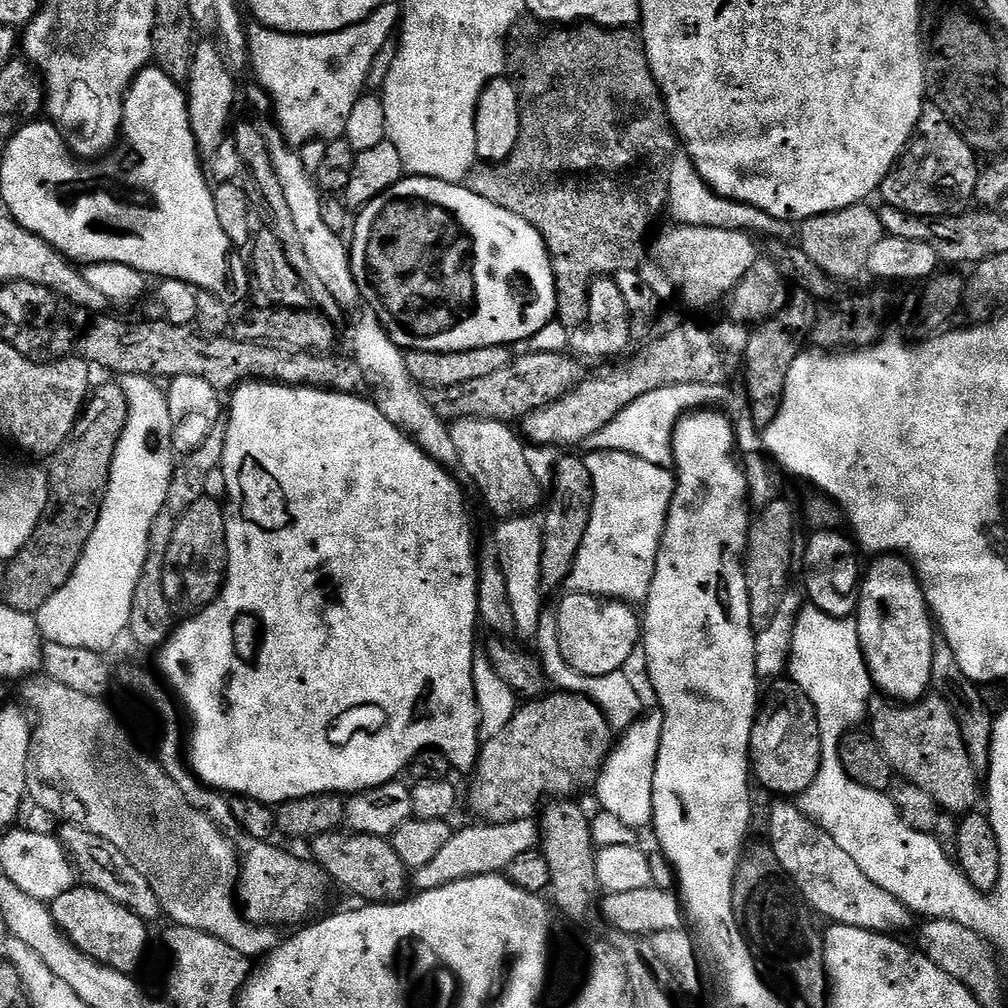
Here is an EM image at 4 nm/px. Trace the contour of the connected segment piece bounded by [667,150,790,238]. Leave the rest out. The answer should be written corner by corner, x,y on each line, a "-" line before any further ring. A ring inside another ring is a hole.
681,150
677,158
678,166
673,171
670,183
670,194
668,195
667,211
677,225
689,224
695,228
721,228
722,230
734,230
735,232
746,232
757,234
761,232
764,236
776,236
772,238
784,238
790,228
789,221
779,220
762,210
758,210
749,204
743,204
737,200
727,200
719,196
705,180
698,174
694,162
688,157
687,151

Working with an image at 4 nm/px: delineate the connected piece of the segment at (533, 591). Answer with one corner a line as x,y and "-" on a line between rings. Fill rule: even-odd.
531,515
513,516
505,519
496,528
494,547
498,553
498,563
506,578
506,590
510,598
512,613
516,619
515,629
528,638
535,637
542,605
540,605
540,563
542,562
542,538
544,529
539,519

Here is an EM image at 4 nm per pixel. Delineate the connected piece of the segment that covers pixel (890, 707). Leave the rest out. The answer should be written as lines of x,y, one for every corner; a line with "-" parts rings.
929,694
915,704
903,706
896,702
883,703
871,705
870,735
892,763
893,773
901,772
907,783
926,790
945,813
971,813
979,800
981,803
982,780
970,762
954,710
938,694

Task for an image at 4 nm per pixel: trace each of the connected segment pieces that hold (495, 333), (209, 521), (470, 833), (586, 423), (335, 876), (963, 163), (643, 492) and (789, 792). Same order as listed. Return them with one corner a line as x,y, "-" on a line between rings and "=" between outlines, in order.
409,175
359,209
351,234
350,251
356,279
361,285
366,286
367,291
368,288
372,291
371,311
380,319
392,341
402,349
413,352
461,352
495,344
516,346
519,340
531,341
532,336
538,334
538,330
542,330
557,319
556,275
552,269
552,256
548,253
542,234
538,234
538,230
534,230
534,226
530,226
526,218
518,218
518,214
510,214
510,210
494,206
494,202
486,202
486,198
478,198
478,194
474,194
463,183
=
202,497
178,522
174,530
174,538
170,538
170,550
167,563
176,567
180,575
180,584
193,604
199,610
212,604
224,588
224,576
228,574
228,547
226,546
225,505
219,500
=
535,819
515,820
509,824
489,824
487,822
472,822
469,828
453,831
450,842
442,846
442,851
435,858
430,858
426,866
415,869
414,888
417,893
429,892
450,886
454,882
462,882
466,878
475,876
494,876
503,873
518,858
518,854
525,854
526,851
535,849
540,843
540,826
=
723,323
712,324
709,328
703,328
700,324
680,324
677,328
670,329
665,336
658,337
649,348
642,349
625,368
616,368
613,372
598,377
597,380
586,378
577,388
570,390
570,394
558,398
558,402
525,416
522,421
525,432
523,432
523,435
529,441
532,439
534,443
545,444
548,448
568,448
564,450
572,450
575,449
572,448
575,444
585,443
584,445
587,445
593,438
599,437
601,435
600,431
607,424
614,423
624,411
627,413
629,409
636,405
638,398
642,398
646,394
663,392
690,384
727,385
729,383
728,379
735,372
737,375
741,371
750,332
743,324
=
337,830
315,836
310,842
311,859
324,869
333,885
341,884
348,892
361,896
361,901
374,904
396,902
410,888
410,870
398,858
391,839
382,836
358,836
=
935,106
925,107
908,147
880,183
878,196
884,199
887,207
906,210
910,214
955,216
973,203
976,183
982,171
981,165
976,165
976,160
977,153
948,121
946,114
=
589,451
587,455
583,457
583,462
592,475
594,502
590,514
590,526
586,530
586,538
582,538
582,550
578,550
574,570
568,576
567,591
581,592
605,600
647,601
656,569
660,539
664,537
664,528
668,524
668,511
676,493
678,483
676,473
663,463
643,460
631,456
629,452
=
780,678
772,685
772,693
767,693
752,727
750,772
757,785
777,792
777,797
799,798
818,778
822,762
819,722
810,698
791,679

